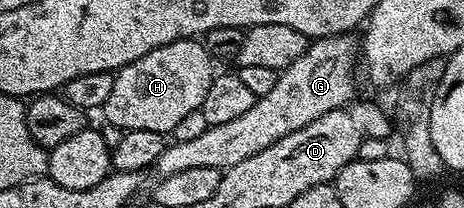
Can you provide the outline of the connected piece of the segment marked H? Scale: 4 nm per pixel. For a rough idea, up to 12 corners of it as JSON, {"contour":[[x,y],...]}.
{"contour":[[199,38],[115,72],[102,108],[121,131],[172,133],[206,101]]}

